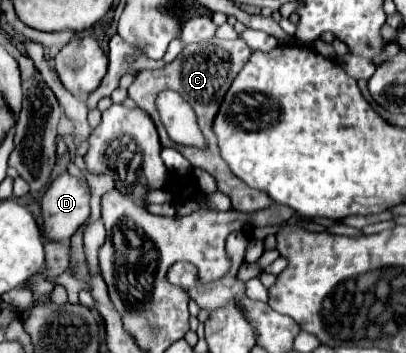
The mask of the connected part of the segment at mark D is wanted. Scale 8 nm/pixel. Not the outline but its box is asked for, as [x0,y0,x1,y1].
[39,173,89,241]

